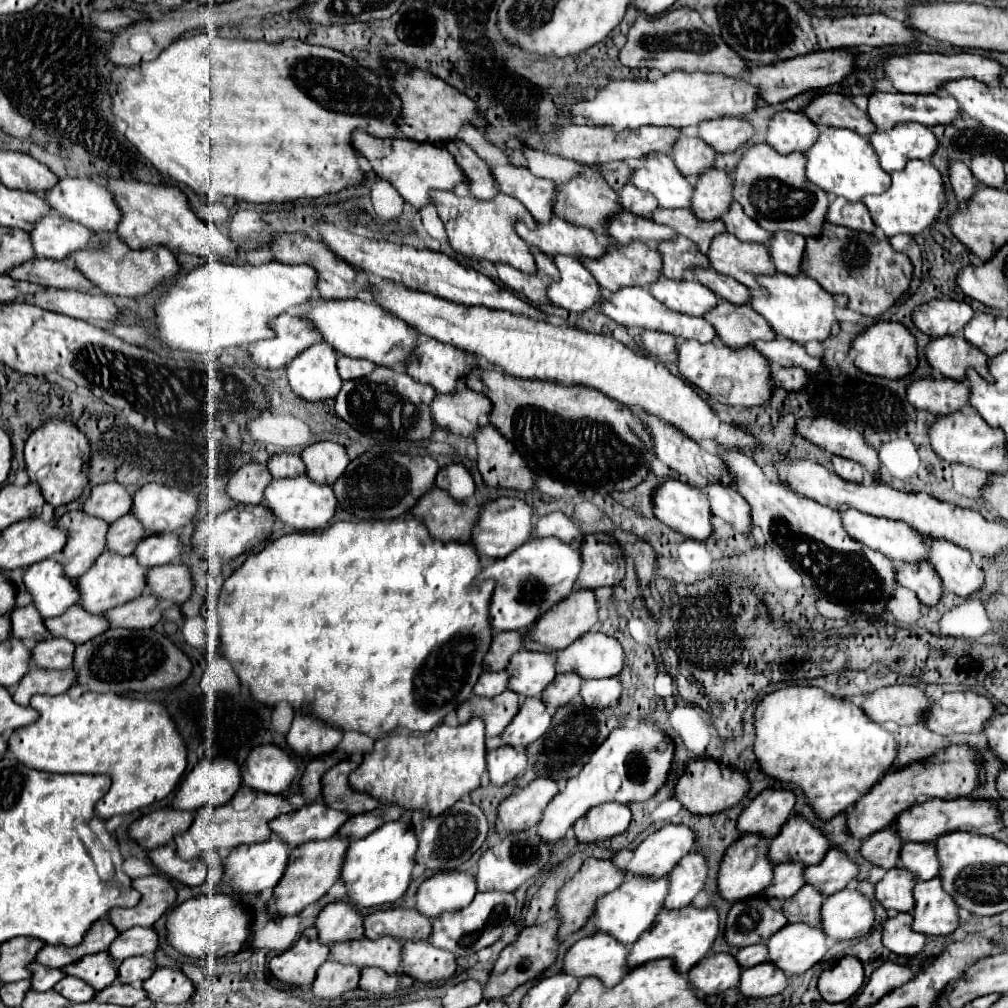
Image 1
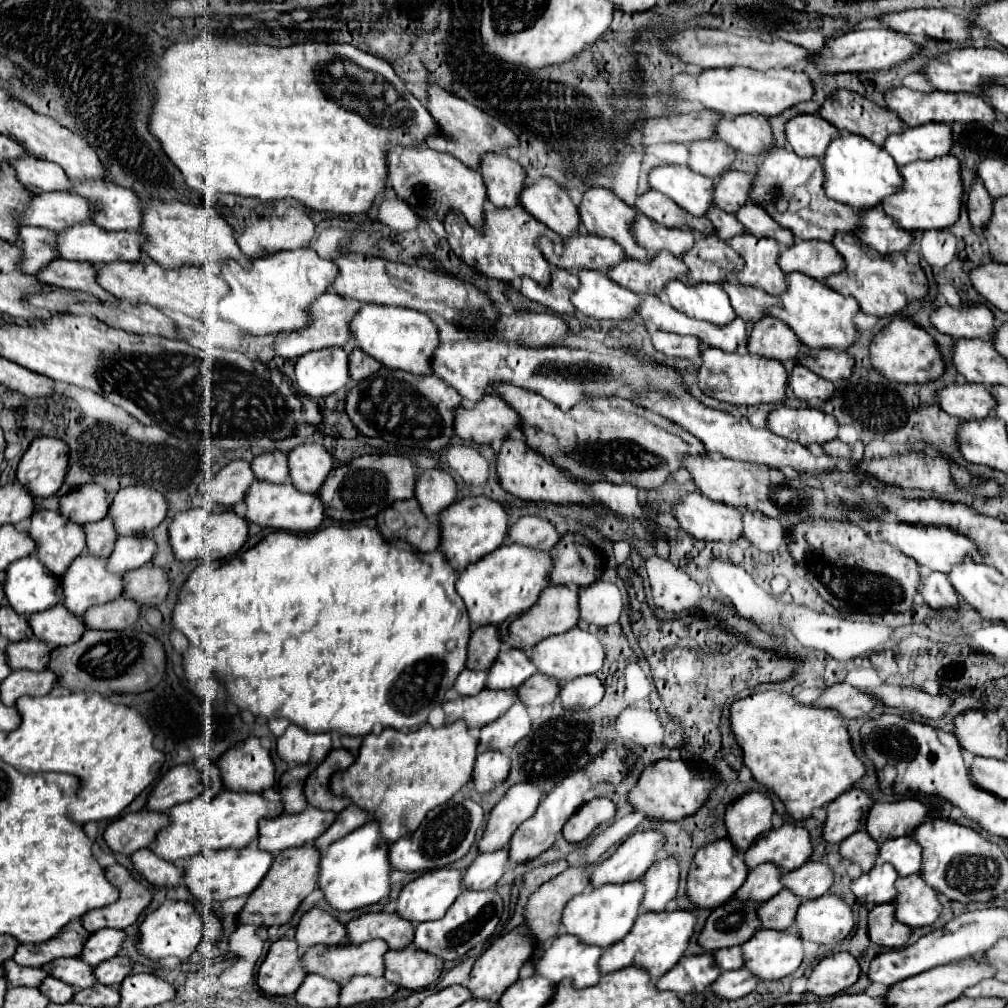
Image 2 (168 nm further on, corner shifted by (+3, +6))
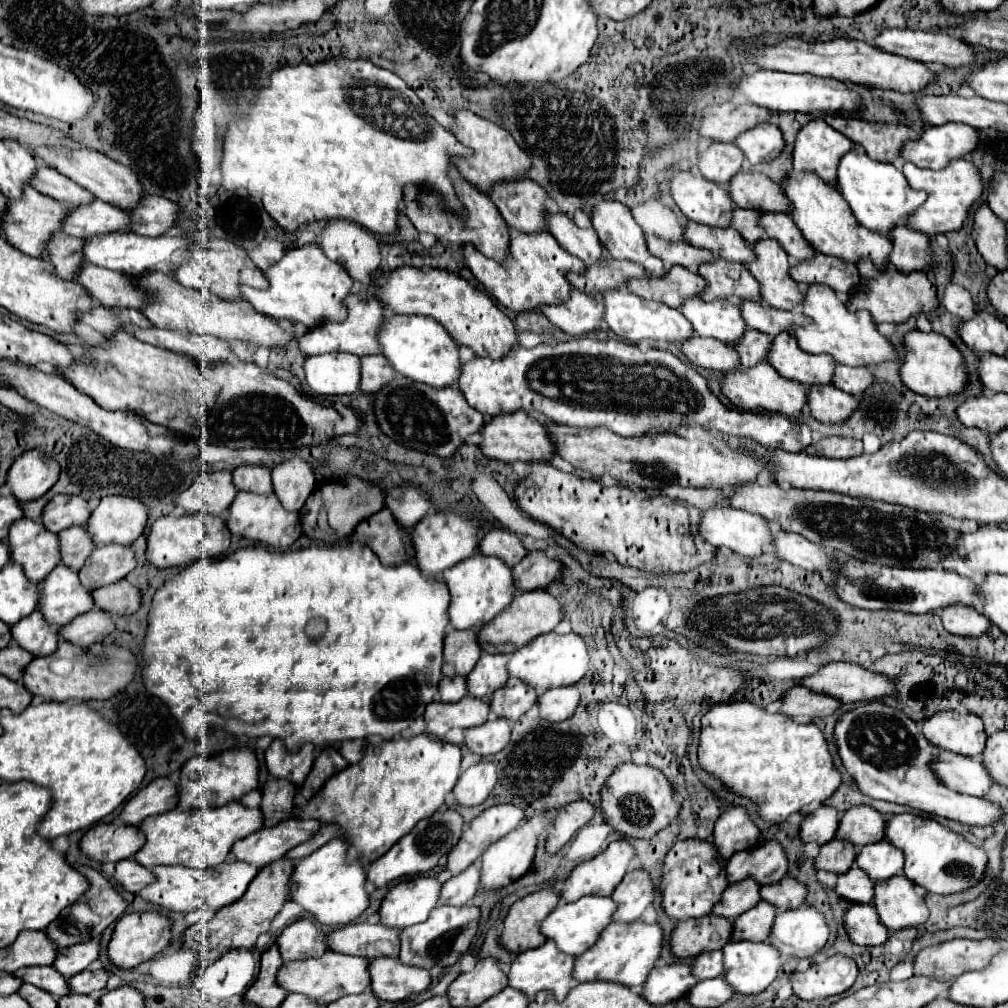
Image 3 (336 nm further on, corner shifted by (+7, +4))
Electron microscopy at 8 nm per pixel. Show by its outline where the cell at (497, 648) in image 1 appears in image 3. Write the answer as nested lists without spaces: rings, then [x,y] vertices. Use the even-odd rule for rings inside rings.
[[[451,629],[451,631],[445,633],[445,665],[441,669],[445,677],[453,677],[455,673],[457,675],[467,675],[475,667],[479,657],[481,657],[481,647],[477,643],[477,633],[475,631]]]

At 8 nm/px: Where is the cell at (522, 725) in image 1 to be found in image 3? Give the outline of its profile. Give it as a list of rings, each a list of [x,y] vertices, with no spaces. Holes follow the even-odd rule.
[[[489,719],[481,727],[465,729],[465,745],[485,757],[485,755],[495,755],[499,753],[511,737],[511,727],[507,719]]]

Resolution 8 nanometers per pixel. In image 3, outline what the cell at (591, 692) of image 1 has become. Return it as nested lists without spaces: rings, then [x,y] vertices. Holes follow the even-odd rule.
[[[557,687],[539,695],[539,717],[549,723],[565,721],[579,705],[579,691],[575,687]]]

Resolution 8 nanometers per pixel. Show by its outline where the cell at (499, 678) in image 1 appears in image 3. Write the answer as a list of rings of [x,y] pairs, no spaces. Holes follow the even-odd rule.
[[[443,677],[439,681],[439,699],[443,703],[453,703],[465,697],[465,677]]]

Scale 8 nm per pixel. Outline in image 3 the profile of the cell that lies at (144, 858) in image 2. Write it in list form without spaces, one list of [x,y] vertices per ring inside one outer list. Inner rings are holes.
[[[123,859],[121,863],[115,865],[113,879],[125,891],[137,893],[137,891],[141,891],[145,885],[149,885],[153,881],[153,873],[151,873],[151,869],[139,865],[135,859]]]

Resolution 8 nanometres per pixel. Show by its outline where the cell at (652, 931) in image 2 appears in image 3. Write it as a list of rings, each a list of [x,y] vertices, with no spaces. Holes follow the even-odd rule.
[[[611,923],[605,933],[597,939],[597,945],[589,947],[583,955],[577,957],[577,965],[573,969],[573,979],[577,983],[585,981],[613,981],[625,987],[641,987],[655,967],[655,961],[661,953],[663,931],[657,923]]]

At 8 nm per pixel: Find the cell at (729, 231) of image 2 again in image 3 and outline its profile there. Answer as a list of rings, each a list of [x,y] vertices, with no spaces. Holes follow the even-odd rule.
[[[735,209],[733,213],[733,229],[739,231],[747,243],[757,243],[761,237],[765,237],[765,231],[757,227],[757,221],[763,211],[759,209]]]

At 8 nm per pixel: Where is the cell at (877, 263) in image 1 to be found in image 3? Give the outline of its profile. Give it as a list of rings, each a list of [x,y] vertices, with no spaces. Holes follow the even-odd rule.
[[[869,261],[859,263],[859,273],[861,273],[861,289],[851,297],[847,303],[849,311],[857,309],[867,309],[873,315],[875,323],[905,323],[909,317],[917,313],[929,313],[937,309],[939,299],[937,299],[937,289],[929,281],[929,277],[923,271],[917,273],[899,273],[899,271],[877,271]]]

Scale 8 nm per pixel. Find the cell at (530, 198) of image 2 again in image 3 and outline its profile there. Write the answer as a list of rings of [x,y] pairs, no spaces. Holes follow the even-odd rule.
[[[549,213],[547,229],[553,233],[559,245],[567,249],[567,253],[573,253],[575,257],[579,257],[587,267],[601,261],[603,245],[593,227],[579,229],[567,215]]]

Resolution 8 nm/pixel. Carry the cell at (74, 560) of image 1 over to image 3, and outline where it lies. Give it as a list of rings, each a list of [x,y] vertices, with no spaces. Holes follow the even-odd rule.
[[[15,521],[9,529],[7,545],[11,563],[21,565],[25,577],[33,583],[41,583],[59,565],[59,539],[37,521]]]

